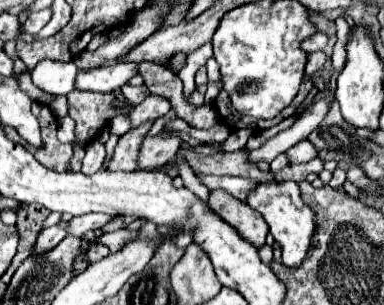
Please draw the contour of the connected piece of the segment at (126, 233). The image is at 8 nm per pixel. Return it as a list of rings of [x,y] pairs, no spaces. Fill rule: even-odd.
[[[117,230],[117,232],[103,234],[103,236],[99,238],[99,242],[105,244],[105,246],[115,254],[115,252],[119,252],[119,250],[125,246],[125,242],[133,240],[137,234],[139,234],[139,230]]]

